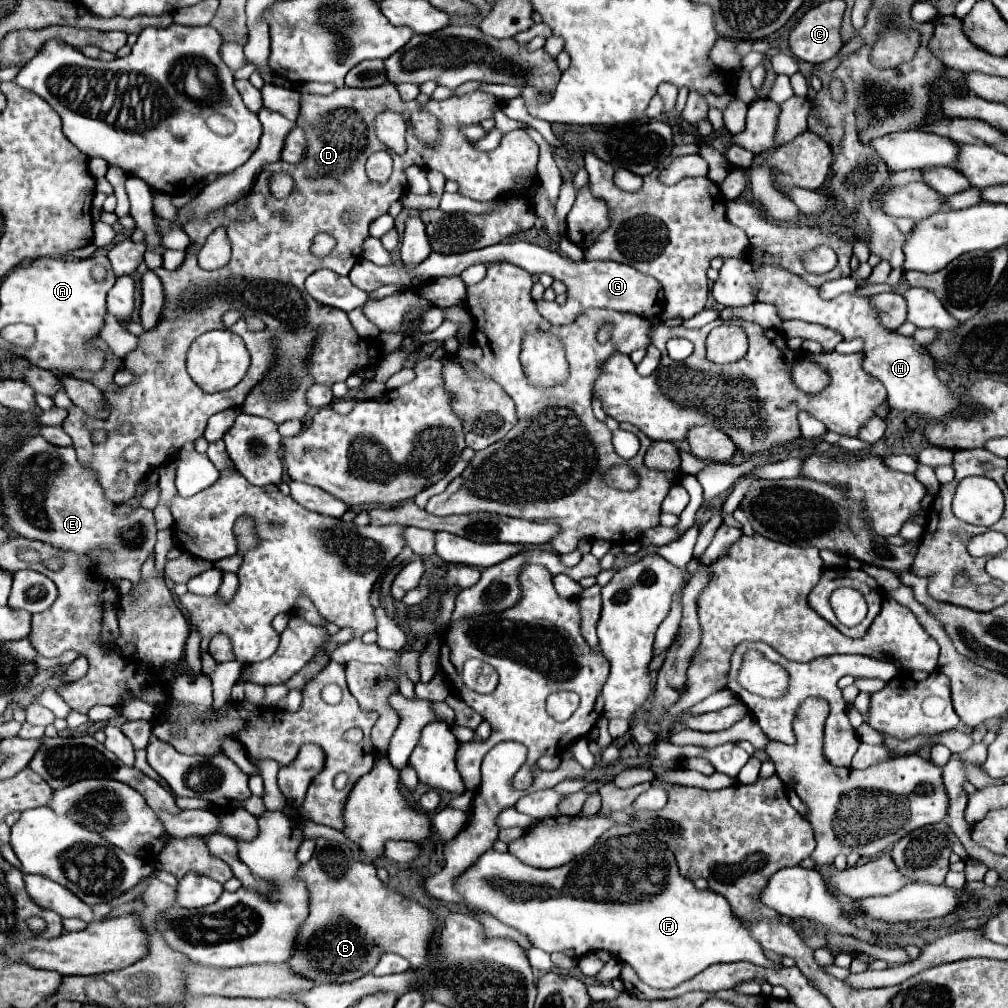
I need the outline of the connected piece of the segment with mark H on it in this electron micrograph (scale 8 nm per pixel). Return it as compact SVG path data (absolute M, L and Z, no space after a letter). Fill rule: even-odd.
M726 258L724 260L724 266L720 268L720 276L712 286L712 296L722 306L748 306L748 304L754 304L754 302L774 304L776 310L778 310L780 320L804 320L804 322L810 322L810 324L820 324L820 326L826 326L826 328L832 328L836 332L840 332L844 340L860 338L864 342L862 350L858 352L862 356L862 366L864 366L864 370L868 374L872 374L874 378L878 378L886 386L890 408L906 410L910 414L930 416L930 420L940 420L940 418L952 414L954 410L960 410L960 400L954 398L954 394L936 378L934 360L930 358L926 348L922 348L914 338L906 338L906 336L900 336L900 334L884 328L880 324L878 310L870 304L868 296L860 296L856 292L844 292L838 298L824 300L820 296L820 288L818 286L808 284L800 276L794 276L790 270L786 270L786 268L778 266L778 264L764 264L764 266L752 268L752 264L746 258Z

